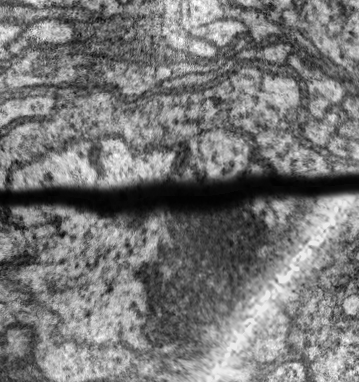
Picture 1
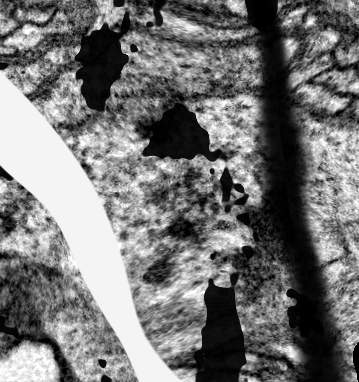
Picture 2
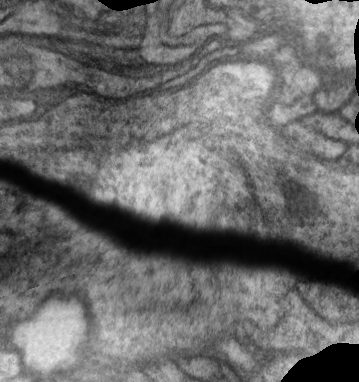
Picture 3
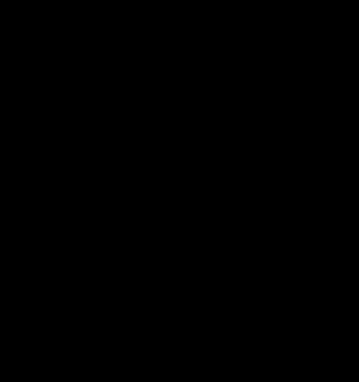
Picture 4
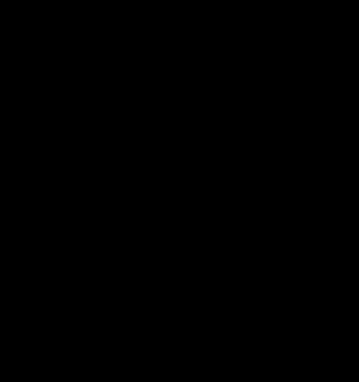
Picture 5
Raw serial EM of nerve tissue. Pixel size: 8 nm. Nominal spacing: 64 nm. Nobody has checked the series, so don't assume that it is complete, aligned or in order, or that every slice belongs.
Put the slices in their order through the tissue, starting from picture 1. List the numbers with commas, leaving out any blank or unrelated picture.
1, 3, 2

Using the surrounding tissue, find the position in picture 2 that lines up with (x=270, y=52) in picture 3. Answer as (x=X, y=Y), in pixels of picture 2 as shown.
(x=295, y=24)

